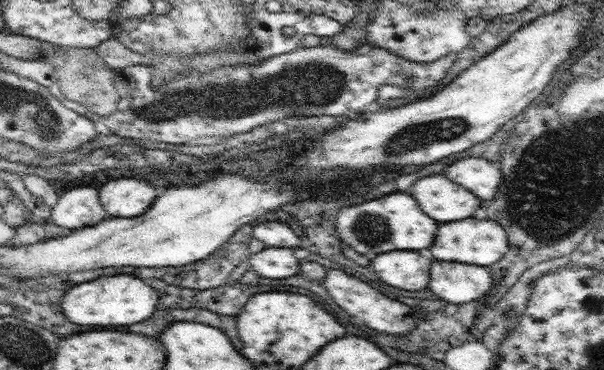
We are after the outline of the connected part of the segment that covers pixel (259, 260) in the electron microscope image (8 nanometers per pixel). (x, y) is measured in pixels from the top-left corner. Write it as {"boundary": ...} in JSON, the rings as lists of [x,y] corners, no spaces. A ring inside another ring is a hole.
{"boundary":[[[266,247],[250,256],[250,267],[262,277],[286,279],[298,275],[300,263],[294,257],[294,249],[288,247]]]}

